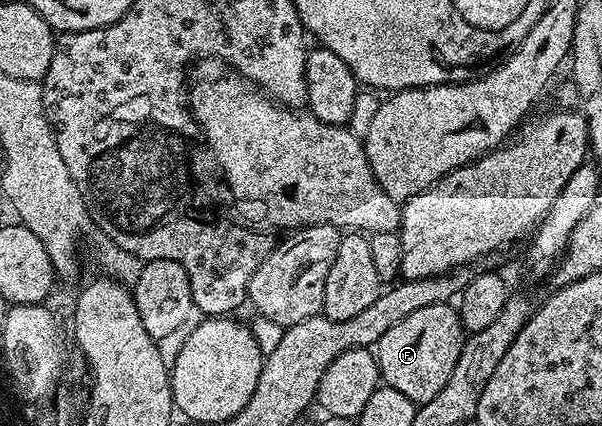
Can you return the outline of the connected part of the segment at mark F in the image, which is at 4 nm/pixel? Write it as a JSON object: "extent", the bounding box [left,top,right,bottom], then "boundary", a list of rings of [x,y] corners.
{"extent":[375,304,467,405],"boundary":[[[452,304],[423,307],[407,315],[407,319],[395,323],[395,327],[391,327],[391,331],[377,341],[375,356],[381,381],[407,395],[414,405],[425,405],[435,399],[435,395],[443,391],[443,383],[451,379],[451,371],[455,363],[459,363],[466,340],[467,334],[461,327],[461,314]]]}

